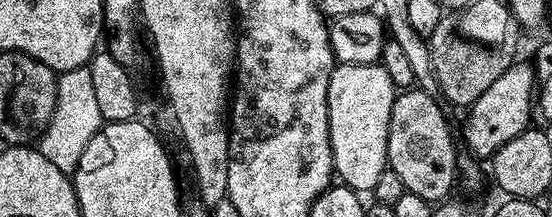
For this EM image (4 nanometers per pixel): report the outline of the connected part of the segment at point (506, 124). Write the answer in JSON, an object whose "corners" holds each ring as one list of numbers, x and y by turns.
{"corners":[[513,61,512,65,506,68,506,72,502,72,502,76,498,76,498,80,494,80,494,84,490,84,490,88,486,88,486,92,482,92,482,96,478,96,478,100,473,106,467,107,466,114,468,119,464,122,464,142,467,153,475,156,480,160,491,159,494,152,498,152,498,148,502,148,502,144,506,144,506,140,514,140,514,136,518,136,523,130,529,129,528,122,534,118,534,87,536,85,536,72,531,61,520,62]]}

